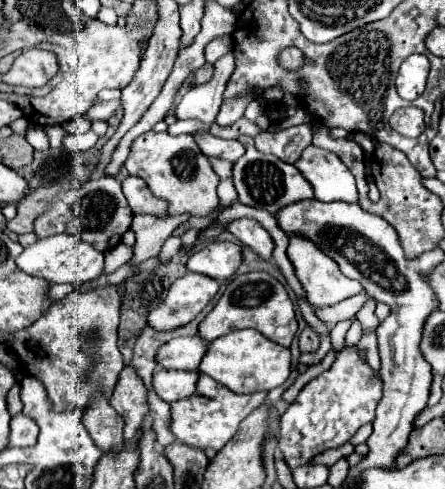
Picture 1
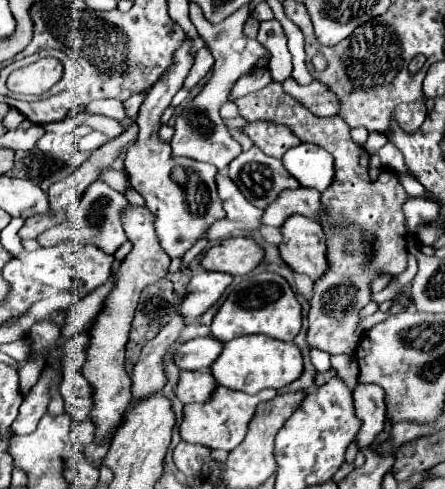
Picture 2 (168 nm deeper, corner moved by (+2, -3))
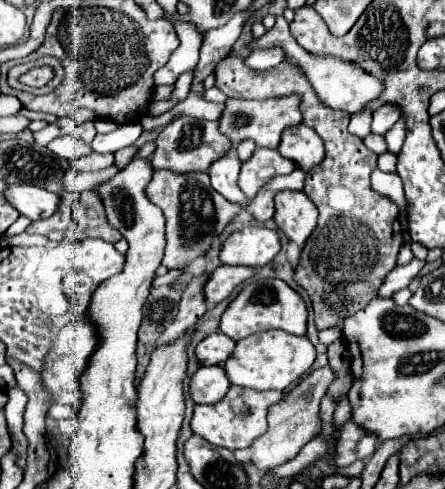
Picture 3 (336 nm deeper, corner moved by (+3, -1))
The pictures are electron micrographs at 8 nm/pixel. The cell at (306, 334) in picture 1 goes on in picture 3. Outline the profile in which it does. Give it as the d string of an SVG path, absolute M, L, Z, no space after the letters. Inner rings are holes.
M227 56L215 68L215 86L237 100L265 100L291 94L301 96L303 124L323 138L327 156L305 180L305 194L319 210L319 224L301 252L295 282L311 298L317 330L341 326L345 318L353 316L375 298L383 278L395 268L403 242L397 204L369 188L369 174L377 168L377 154L369 152L361 138L349 134L349 114L325 108L307 78L301 76L301 70L293 68L289 62L281 62L269 72L255 74L243 64L243 58Z

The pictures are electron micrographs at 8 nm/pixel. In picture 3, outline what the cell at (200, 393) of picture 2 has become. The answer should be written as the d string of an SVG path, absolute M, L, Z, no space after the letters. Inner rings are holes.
M201 366L189 382L189 394L195 404L215 404L229 390L227 374L221 366Z

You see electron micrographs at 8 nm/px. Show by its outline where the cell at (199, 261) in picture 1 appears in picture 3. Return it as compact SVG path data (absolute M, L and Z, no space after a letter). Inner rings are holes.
M247 226L243 232L233 232L221 246L221 264L261 268L279 252L275 230L263 226Z

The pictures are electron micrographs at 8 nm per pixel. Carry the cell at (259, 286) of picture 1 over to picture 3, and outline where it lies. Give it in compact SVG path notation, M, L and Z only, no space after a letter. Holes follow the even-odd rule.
M265 278L265 280L251 280L243 286L243 290L231 300L227 310L221 316L219 324L223 334L253 334L263 330L285 330L289 334L301 336L307 330L307 306L303 298L289 288L279 278Z

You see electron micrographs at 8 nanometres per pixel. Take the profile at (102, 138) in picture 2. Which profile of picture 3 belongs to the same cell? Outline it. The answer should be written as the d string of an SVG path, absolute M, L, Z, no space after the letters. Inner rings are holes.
M139 122L133 124L123 124L121 128L109 132L109 134L97 134L95 140L91 142L91 148L99 154L107 154L107 152L117 152L125 146L131 146L137 142L137 138L141 136L143 128Z

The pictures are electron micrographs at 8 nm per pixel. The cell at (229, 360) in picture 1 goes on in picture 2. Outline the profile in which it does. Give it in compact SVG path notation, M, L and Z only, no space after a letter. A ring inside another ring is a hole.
M240 336L224 344L224 352L210 370L220 386L246 394L256 394L264 388L280 390L300 378L304 372L304 360L300 348L294 342L278 342L268 336Z

